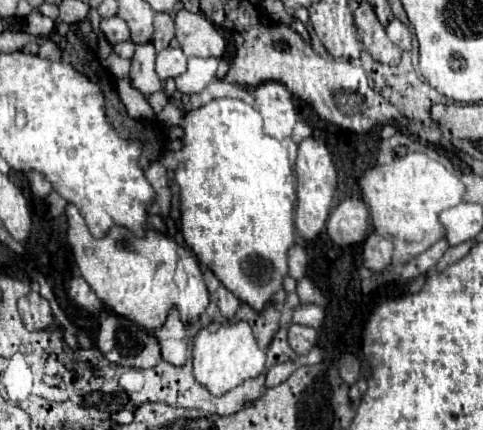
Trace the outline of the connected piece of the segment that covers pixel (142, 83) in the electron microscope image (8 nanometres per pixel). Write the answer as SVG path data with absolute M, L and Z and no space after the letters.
M150 42L136 46L136 54L132 58L132 68L130 68L130 82L132 88L144 94L144 98L150 98L150 94L162 90L162 80L154 72L154 58L156 52Z

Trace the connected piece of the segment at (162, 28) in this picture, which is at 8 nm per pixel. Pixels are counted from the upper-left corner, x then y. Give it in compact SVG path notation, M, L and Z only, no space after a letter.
M156 14L154 16L154 46L156 46L156 52L164 50L170 44L172 38L174 38L172 16L170 14Z

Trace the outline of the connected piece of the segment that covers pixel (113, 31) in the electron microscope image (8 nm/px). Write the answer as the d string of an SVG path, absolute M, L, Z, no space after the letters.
M118 16L102 18L100 20L100 30L104 32L104 36L106 36L106 40L110 44L118 44L118 42L126 42L128 40L128 26Z

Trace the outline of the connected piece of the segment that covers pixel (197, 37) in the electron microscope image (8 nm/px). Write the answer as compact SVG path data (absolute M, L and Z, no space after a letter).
M180 10L174 22L176 22L176 40L180 42L180 48L186 56L220 58L224 54L226 42L220 30L204 14Z

